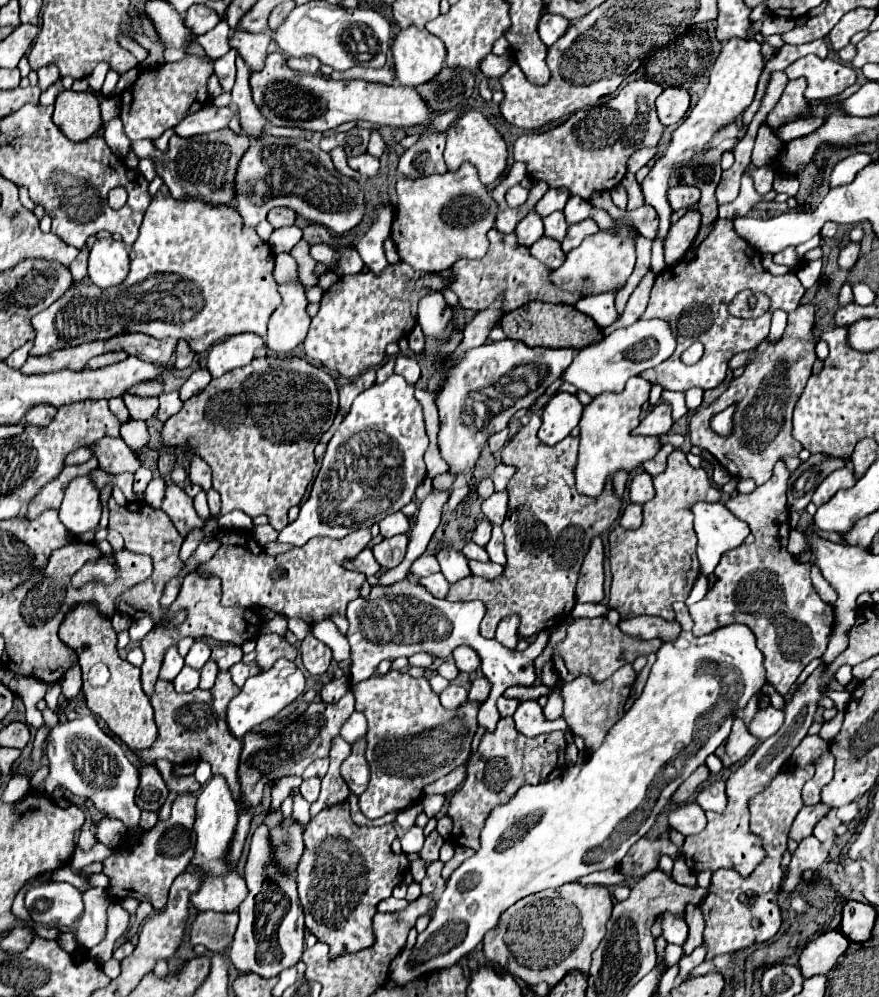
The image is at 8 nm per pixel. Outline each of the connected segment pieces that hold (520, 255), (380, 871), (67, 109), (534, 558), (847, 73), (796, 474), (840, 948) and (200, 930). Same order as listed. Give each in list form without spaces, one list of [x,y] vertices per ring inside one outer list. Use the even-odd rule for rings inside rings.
[[[496,228],[488,232],[490,248],[484,258],[480,260],[458,260],[454,264],[456,280],[452,284],[452,290],[460,298],[460,304],[464,308],[480,310],[490,306],[500,294],[504,294],[504,312],[510,312],[514,308],[524,306],[526,302],[540,300],[540,302],[564,302],[564,304],[576,304],[578,296],[568,294],[562,290],[556,290],[556,286],[548,280],[550,268],[540,264],[528,248],[518,246],[514,234],[502,234]]]
[[[336,804],[320,814],[316,814],[304,830],[306,850],[296,870],[298,896],[304,908],[306,928],[320,940],[330,946],[330,956],[342,956],[346,952],[358,952],[368,948],[374,942],[372,918],[376,914],[376,904],[388,896],[392,896],[394,886],[398,886],[408,872],[408,858],[392,852],[390,844],[396,838],[396,830],[392,824],[384,824],[382,828],[374,826],[358,826],[350,818],[348,804]]]
[[[64,90],[56,98],[52,120],[68,140],[84,142],[102,128],[98,98],[92,92]]]
[[[532,414],[530,422],[522,426],[516,436],[504,446],[502,450],[502,462],[512,464],[516,468],[516,474],[512,476],[512,482],[508,484],[508,512],[502,524],[504,538],[506,538],[506,566],[504,572],[494,580],[482,580],[478,576],[466,576],[464,580],[450,586],[446,600],[480,600],[486,606],[486,616],[480,624],[480,634],[484,638],[494,638],[496,626],[504,616],[518,614],[520,616],[520,634],[524,638],[552,628],[560,624],[566,616],[570,616],[574,608],[574,588],[578,578],[578,568],[586,556],[586,550],[590,546],[590,540],[594,536],[600,536],[604,530],[610,530],[610,524],[614,524],[620,518],[620,498],[614,494],[612,480],[608,480],[608,488],[596,498],[580,496],[574,488],[574,468],[576,468],[576,456],[578,456],[578,438],[566,436],[556,446],[548,446],[540,442],[538,438],[540,428],[540,416]]]
[[[814,54],[798,58],[784,72],[790,76],[790,80],[806,78],[806,100],[836,96],[842,90],[846,90],[852,82],[856,82],[856,74],[850,66],[834,62],[830,58],[820,60]]]
[[[812,454],[806,462],[802,462],[788,478],[788,508],[800,512],[812,500],[814,488],[834,470],[846,466],[844,460],[828,458],[824,454]]]
[[[828,930],[816,936],[814,940],[808,940],[800,952],[800,972],[804,978],[826,974],[836,960],[846,952],[848,938],[838,930]]]
[[[202,912],[196,916],[190,928],[190,944],[204,944],[210,952],[224,952],[230,946],[236,932],[238,912]]]

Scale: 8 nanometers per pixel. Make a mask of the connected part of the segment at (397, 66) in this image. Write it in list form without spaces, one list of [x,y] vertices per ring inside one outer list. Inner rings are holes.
[[[416,26],[400,30],[392,42],[392,64],[402,86],[420,86],[432,80],[444,66],[446,48],[442,40]]]

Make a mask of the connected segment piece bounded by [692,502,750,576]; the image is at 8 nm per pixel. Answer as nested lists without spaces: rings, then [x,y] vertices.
[[[700,502],[692,508],[694,530],[698,536],[698,562],[704,576],[712,574],[720,556],[738,548],[750,534],[746,522],[738,520],[724,504]]]

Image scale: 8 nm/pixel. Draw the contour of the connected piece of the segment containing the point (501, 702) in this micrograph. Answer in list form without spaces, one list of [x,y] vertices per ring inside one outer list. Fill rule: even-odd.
[[[502,696],[502,698],[498,698],[498,702],[496,702],[496,706],[498,706],[498,712],[500,712],[500,716],[512,716],[518,704],[520,704],[518,700],[506,700],[504,696]]]

